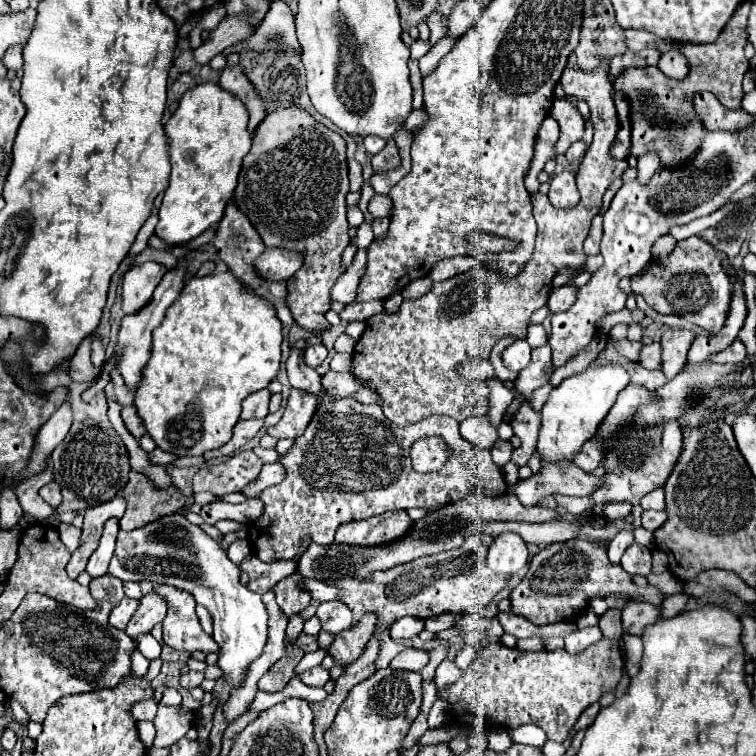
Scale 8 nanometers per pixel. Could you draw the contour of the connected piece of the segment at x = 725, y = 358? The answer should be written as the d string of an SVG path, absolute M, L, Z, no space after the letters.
M734 340L732 346L728 346L724 352L712 356L716 364L742 364L746 360L746 348L740 340Z

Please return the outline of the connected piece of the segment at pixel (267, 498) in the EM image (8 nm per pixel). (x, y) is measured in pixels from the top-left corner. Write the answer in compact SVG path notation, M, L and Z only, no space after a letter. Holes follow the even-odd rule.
M322 396L320 400L322 400L322 404L320 404L320 410L318 410L316 418L312 418L312 422L308 424L306 432L304 432L300 438L294 440L292 450L288 450L288 454L284 454L284 456L280 458L280 462L286 466L286 472L288 472L286 480L280 482L280 484L276 484L276 486L266 488L266 490L260 494L260 500L264 502L264 514L262 514L262 518L256 522L258 534L254 534L254 524L250 526L250 542L252 542L254 554L256 554L260 560L264 560L264 562L270 562L270 560L274 560L274 558L294 558L294 560L296 560L296 556L302 554L302 542L304 542L306 538L310 538L310 540L316 542L316 544L332 544L332 542L334 542L336 528L338 528L342 522L348 522L348 520L362 520L362 518L370 518L370 516L376 516L376 514L384 514L384 512L388 512L388 510L438 508L438 506L446 506L446 504L458 502L458 500L462 500L462 498L466 498L466 496L490 496L490 498L494 498L494 496L502 496L502 494L506 492L506 482L504 482L504 478L502 478L502 470L500 470L500 466L494 464L494 460L492 460L492 456L490 456L490 450L480 450L480 448L476 448L474 444L470 444L468 440L464 440L464 438L460 436L460 422L454 420L454 418L448 418L448 416L428 416L428 418L416 422L416 424L410 426L410 428L398 428L398 426L390 426L390 422L388 422L388 418L382 414L382 408L380 408L380 406L366 406L366 404L360 404L360 402L354 400L354 398L332 400L332 398L328 398L328 396ZM432 434L442 436L442 438L456 450L456 458L450 458L450 460L444 464L444 468L438 470L438 472L432 472L432 474L418 474L418 472L412 470L412 464L410 464L410 446L412 446L412 442L414 442L416 438L424 438L424 436L432 436Z

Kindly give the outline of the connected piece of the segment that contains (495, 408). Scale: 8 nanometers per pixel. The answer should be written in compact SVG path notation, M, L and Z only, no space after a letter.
M498 378L488 380L488 388L490 388L490 410L488 410L488 418L492 420L492 424L498 426L502 422L502 416L504 416L506 408L512 404L514 394L512 394L512 390L504 388L502 380L498 380Z

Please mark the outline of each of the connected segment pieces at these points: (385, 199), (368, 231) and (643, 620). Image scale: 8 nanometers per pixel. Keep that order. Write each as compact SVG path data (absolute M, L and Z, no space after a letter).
M376 194L370 202L368 202L368 210L370 214L374 214L376 218L390 218L394 206L392 206L392 198L390 196L380 196Z
M364 222L358 230L356 230L356 240L354 240L354 246L360 246L360 248L368 248L370 242L374 240L374 234L372 234L372 226L368 222Z
M628 600L624 610L622 610L622 626L624 632L642 634L642 628L656 622L662 614L662 606L656 604L648 604L648 602L636 602L636 600Z

